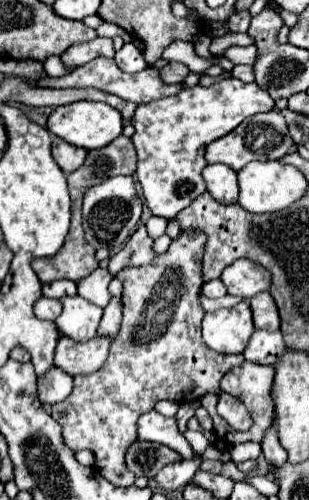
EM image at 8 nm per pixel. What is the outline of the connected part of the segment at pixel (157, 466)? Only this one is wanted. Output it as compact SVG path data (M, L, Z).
M137 440L127 450L127 458L125 460L127 460L127 468L135 476L153 478L163 466L167 466L171 462L179 462L181 456L175 450L171 450L169 446Z

